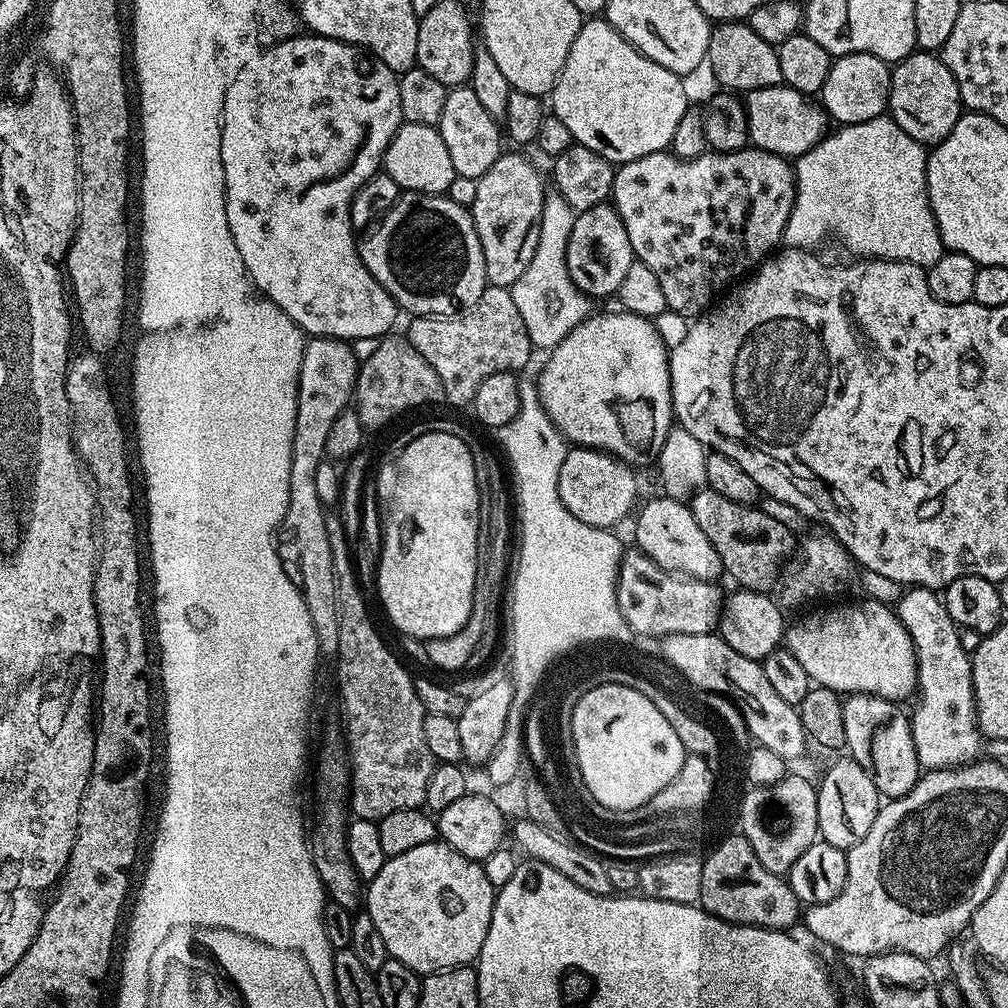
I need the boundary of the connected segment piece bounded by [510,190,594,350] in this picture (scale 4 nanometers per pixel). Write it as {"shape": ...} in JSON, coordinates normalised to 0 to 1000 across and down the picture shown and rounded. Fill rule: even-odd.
{"shape":[[[541,189],[538,204],[538,220],[534,232],[534,244],[530,248],[530,256],[526,256],[526,264],[507,284],[510,304],[514,304],[514,312],[518,312],[518,319],[522,319],[522,331],[526,331],[529,346],[547,347],[553,345],[573,323],[588,313],[588,299],[573,286],[565,276],[565,268],[562,260],[562,248],[565,244],[565,228],[569,228],[572,211],[567,209],[565,200],[557,190]]]}

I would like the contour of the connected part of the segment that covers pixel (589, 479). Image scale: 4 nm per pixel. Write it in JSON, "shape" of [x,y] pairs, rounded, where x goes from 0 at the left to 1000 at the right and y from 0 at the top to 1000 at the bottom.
{"shape":[[[564,443],[558,454],[558,466],[554,466],[554,494],[558,494],[558,502],[562,502],[573,518],[610,525],[610,520],[626,506],[631,496],[631,472],[627,468],[630,467],[618,456],[593,444]]]}

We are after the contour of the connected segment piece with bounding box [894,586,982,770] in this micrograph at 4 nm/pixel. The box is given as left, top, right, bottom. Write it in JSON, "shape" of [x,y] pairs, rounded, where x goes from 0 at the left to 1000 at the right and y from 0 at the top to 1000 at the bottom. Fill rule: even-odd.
{"shape":[[[902,582],[888,600],[888,608],[895,621],[902,627],[909,644],[909,660],[912,663],[911,690],[917,693],[917,699],[904,707],[907,740],[911,748],[914,763],[946,762],[959,758],[969,749],[968,741],[974,737],[971,722],[968,721],[968,693],[964,688],[964,657],[962,648],[954,645],[950,637],[950,621],[942,613],[936,594],[926,584]]]}

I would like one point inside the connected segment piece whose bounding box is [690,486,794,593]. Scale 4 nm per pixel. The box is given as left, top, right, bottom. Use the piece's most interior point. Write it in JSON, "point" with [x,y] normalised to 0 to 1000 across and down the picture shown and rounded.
{"point":[746,543]}

